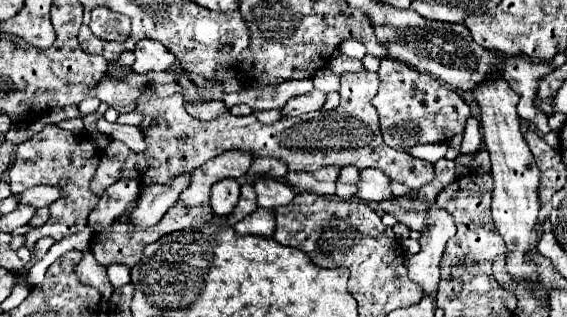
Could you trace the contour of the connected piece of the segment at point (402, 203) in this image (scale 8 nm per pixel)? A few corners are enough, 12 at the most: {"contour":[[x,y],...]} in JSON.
{"contour":[[429,188],[379,206],[409,230],[423,230],[435,194]]}

